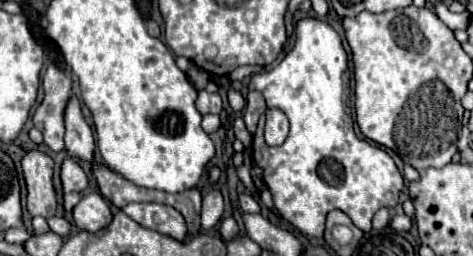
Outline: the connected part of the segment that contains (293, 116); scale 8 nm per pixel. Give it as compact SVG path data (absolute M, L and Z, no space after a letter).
M301 19L295 25L295 33L297 41L293 49L283 57L283 61L277 67L253 75L249 83L249 89L257 89L263 93L269 109L281 109L291 123L285 143L279 147L269 147L263 139L265 115L259 117L259 125L251 145L253 163L259 169L263 169L263 181L271 191L273 203L279 209L279 213L301 233L321 239L325 229L325 217L333 209L341 209L343 213L347 213L361 231L371 231L373 215L381 207L395 207L399 203L405 179L395 167L393 159L383 149L355 137L353 119L351 119L351 101L349 101L351 89L347 73L349 71L347 53L335 29L317 19Z

